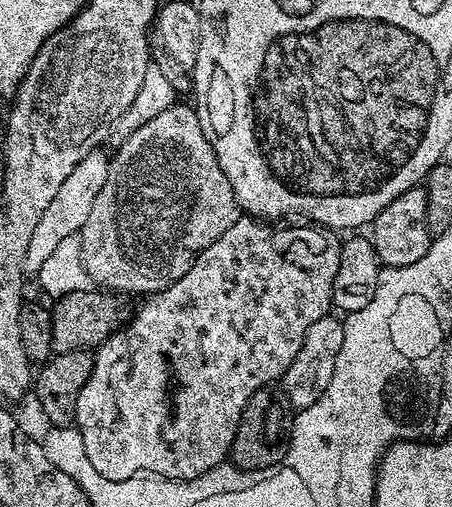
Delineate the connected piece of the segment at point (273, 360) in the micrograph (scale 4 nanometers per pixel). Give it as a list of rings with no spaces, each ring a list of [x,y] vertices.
[[[255,217],[237,219],[214,245],[210,245],[201,253],[194,265],[174,285],[164,291],[153,293],[143,300],[144,303],[133,314],[132,318],[120,328],[113,331],[109,339],[95,348],[92,361],[92,372],[82,385],[82,393],[78,393],[78,405],[74,425],[80,431],[82,445],[86,449],[86,457],[90,457],[90,465],[102,477],[110,481],[135,479],[147,473],[161,479],[187,481],[196,479],[202,473],[221,466],[229,458],[234,441],[234,433],[238,429],[238,421],[242,417],[242,409],[246,409],[246,401],[258,393],[258,389],[275,384],[284,376],[288,366],[298,357],[298,349],[302,349],[306,329],[314,325],[323,315],[333,310],[332,290],[334,277],[338,274],[338,257],[340,256],[341,240],[335,239],[331,230],[319,225],[312,227],[284,227],[288,225],[273,225]]]

